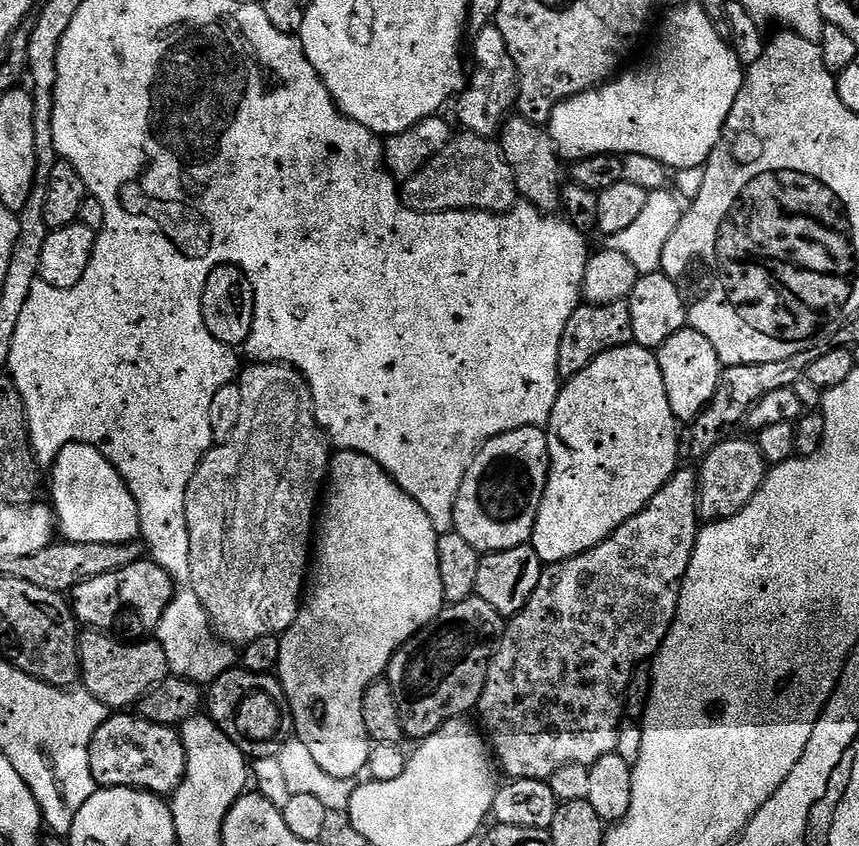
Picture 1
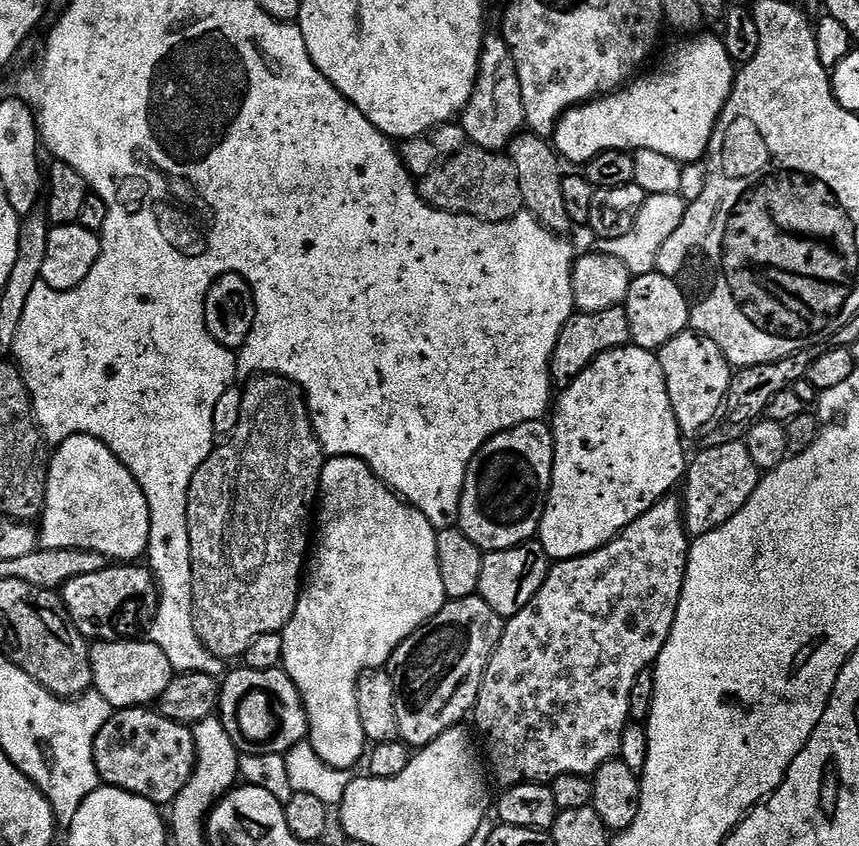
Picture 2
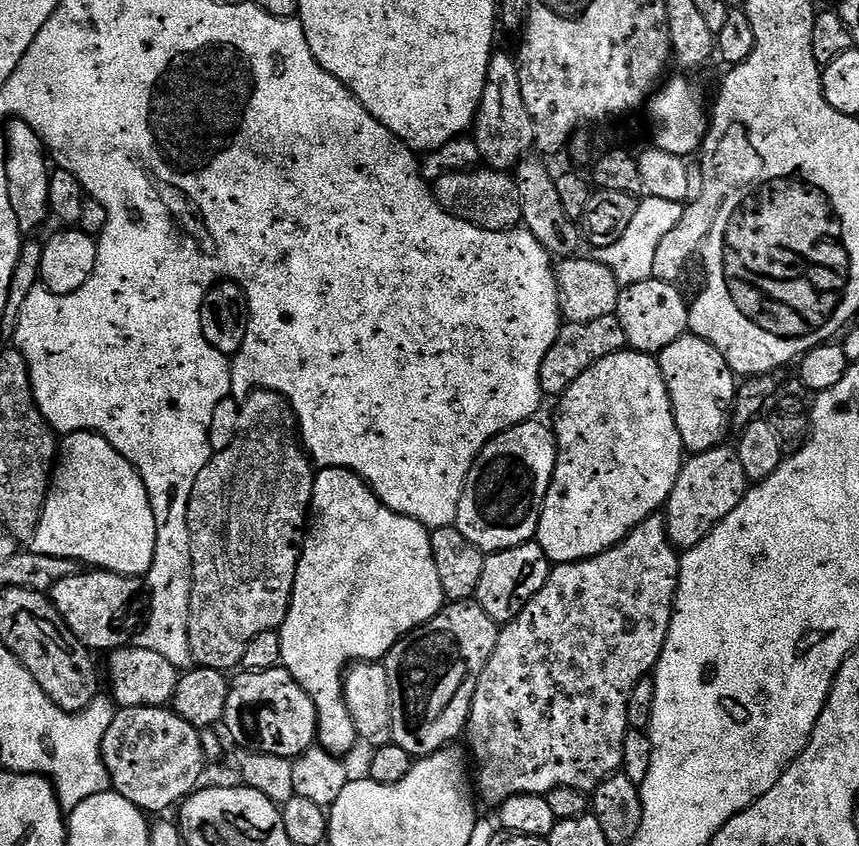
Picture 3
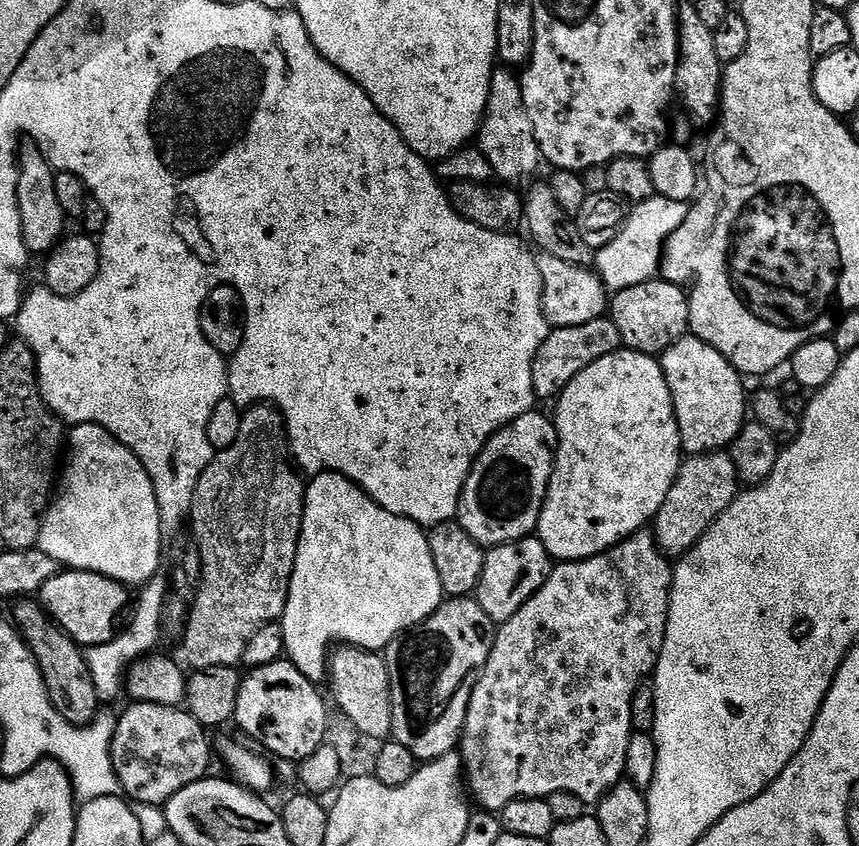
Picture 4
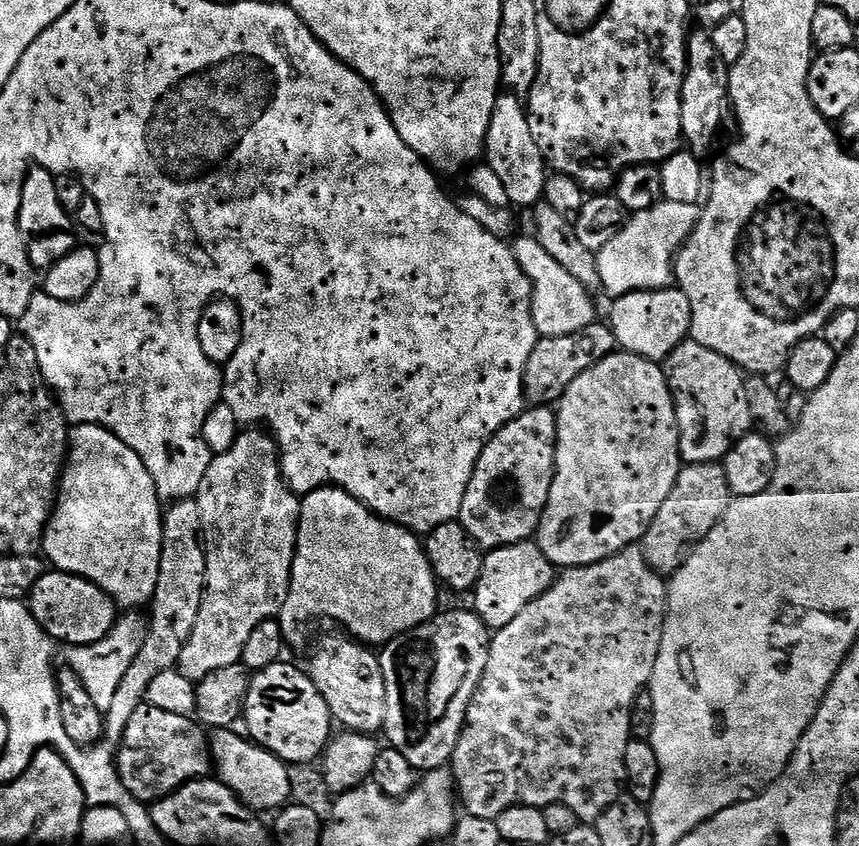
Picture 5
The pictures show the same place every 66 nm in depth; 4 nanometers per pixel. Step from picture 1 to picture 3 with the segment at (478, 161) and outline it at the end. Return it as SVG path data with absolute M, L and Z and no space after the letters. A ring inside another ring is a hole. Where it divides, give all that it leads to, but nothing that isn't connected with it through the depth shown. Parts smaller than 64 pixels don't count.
M487 166L452 172L434 181L436 201L452 216L478 225L482 230L506 232L523 221L522 206L518 198L518 186L507 171Z

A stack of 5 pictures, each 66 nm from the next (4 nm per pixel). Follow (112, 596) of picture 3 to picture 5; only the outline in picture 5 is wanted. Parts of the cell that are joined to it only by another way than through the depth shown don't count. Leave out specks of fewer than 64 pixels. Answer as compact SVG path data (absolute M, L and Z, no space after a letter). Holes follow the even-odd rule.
M59 570L45 571L26 597L32 617L53 641L64 646L93 644L112 633L118 619L118 605L94 582Z

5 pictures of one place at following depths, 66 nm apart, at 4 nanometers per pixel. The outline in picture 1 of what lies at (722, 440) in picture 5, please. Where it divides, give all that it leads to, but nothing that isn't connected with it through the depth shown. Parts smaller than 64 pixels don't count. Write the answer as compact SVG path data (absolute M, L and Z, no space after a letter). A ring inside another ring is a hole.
M690 326L678 330L678 334L666 338L661 348L655 349L656 361L662 370L662 383L666 385L666 398L670 398L670 410L677 421L689 422L698 418L714 398L718 390L722 365L714 342L709 342L703 334L698 334Z

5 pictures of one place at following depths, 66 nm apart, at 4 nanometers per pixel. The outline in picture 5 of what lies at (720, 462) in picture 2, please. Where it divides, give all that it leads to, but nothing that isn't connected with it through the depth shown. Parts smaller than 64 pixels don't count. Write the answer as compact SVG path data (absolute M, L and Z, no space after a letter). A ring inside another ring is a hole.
M723 463L684 464L674 482L674 490L670 490L666 502L662 502L662 510L658 510L654 522L650 522L642 541L646 560L655 572L668 578L680 569L698 542L702 542L702 538L714 530L733 499Z

